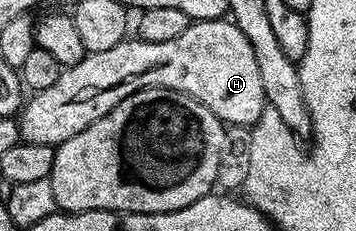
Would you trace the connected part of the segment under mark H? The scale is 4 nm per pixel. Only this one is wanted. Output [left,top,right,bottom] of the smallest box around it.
[19,18,267,148]

